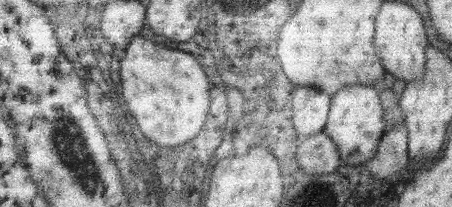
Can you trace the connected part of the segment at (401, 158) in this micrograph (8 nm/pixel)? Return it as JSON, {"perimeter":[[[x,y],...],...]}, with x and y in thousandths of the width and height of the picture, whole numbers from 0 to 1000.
{"perimeter":[[[896,609],[852,633],[832,710],[832,744],[803,797],[830,865],[852,865],[900,797]]]}

